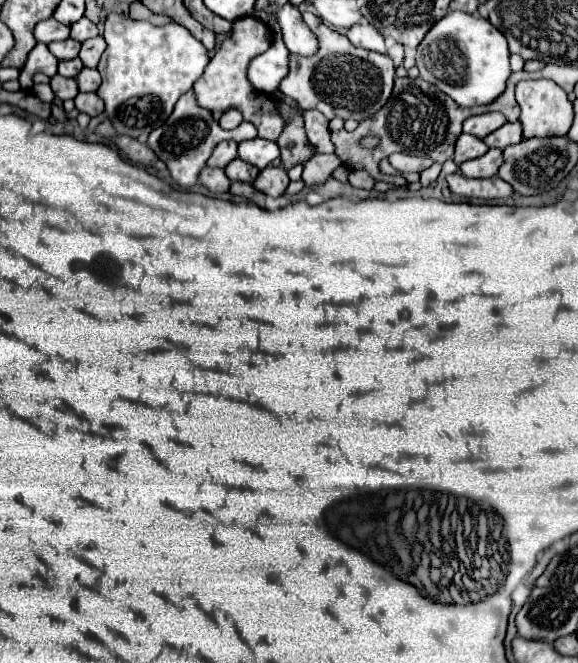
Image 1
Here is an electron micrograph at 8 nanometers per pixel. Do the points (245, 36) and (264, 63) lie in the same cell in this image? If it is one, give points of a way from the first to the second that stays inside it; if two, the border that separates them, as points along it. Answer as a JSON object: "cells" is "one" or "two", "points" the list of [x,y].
{"cells":"two","points":[[271,94],[259,92],[253,85],[250,85],[249,80],[247,80],[246,69],[249,62],[255,56],[264,54],[271,47],[274,30]]}

